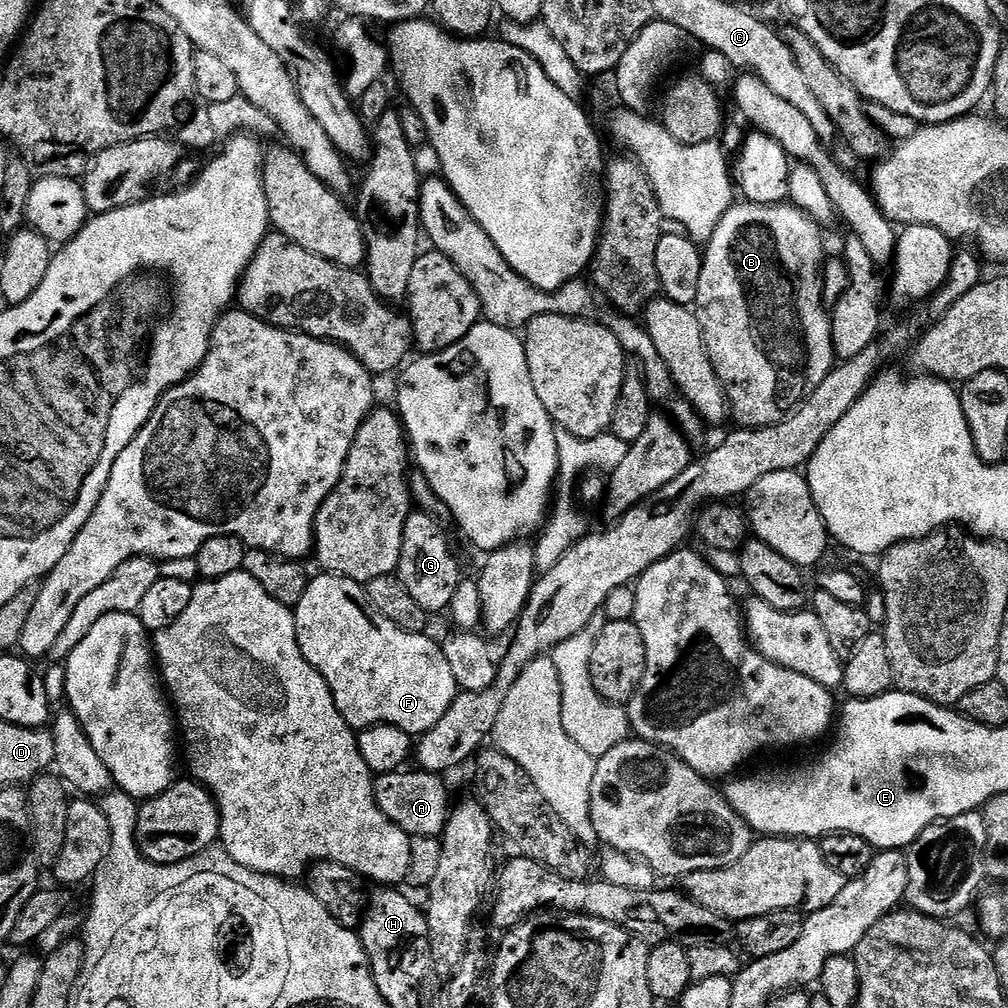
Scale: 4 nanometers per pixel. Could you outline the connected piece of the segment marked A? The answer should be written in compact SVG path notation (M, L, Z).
M408 771L388 772L385 776L375 777L374 787L378 806L382 814L386 814L386 818L390 818L390 822L397 824L408 836L440 838L450 813L448 788L444 785L445 777L435 772Z

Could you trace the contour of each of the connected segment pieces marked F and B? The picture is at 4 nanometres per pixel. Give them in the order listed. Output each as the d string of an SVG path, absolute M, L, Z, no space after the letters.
M316 574L306 586L306 594L294 606L296 637L301 654L326 678L340 716L353 730L373 728L376 724L389 724L419 738L428 732L450 710L458 694L454 674L450 674L450 662L446 662L444 649L431 640L431 635L419 632L410 634L398 630L394 622L386 622L370 606L365 585L350 578Z
M737 202L720 219L714 234L708 239L708 243L703 249L704 265L702 266L702 278L698 281L698 298L694 311L700 319L706 350L710 354L710 362L722 382L724 395L728 397L731 419L733 421L736 419L740 428L765 428L785 420L789 414L804 403L806 397L814 394L814 390L818 390L818 386L822 386L822 378L826 378L826 374L830 374L830 370L837 363L836 351L832 345L830 312L824 303L822 265L826 259L826 253L824 253L824 240L820 237L820 232L822 232L821 225L791 203L760 205Z

